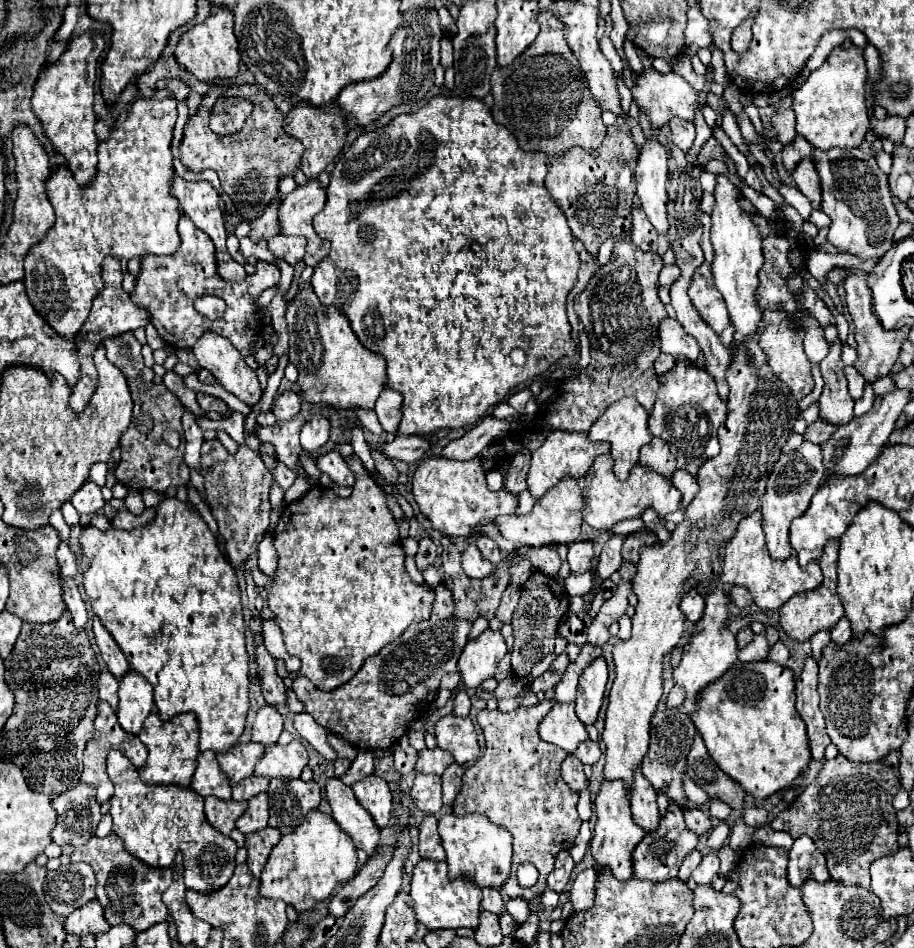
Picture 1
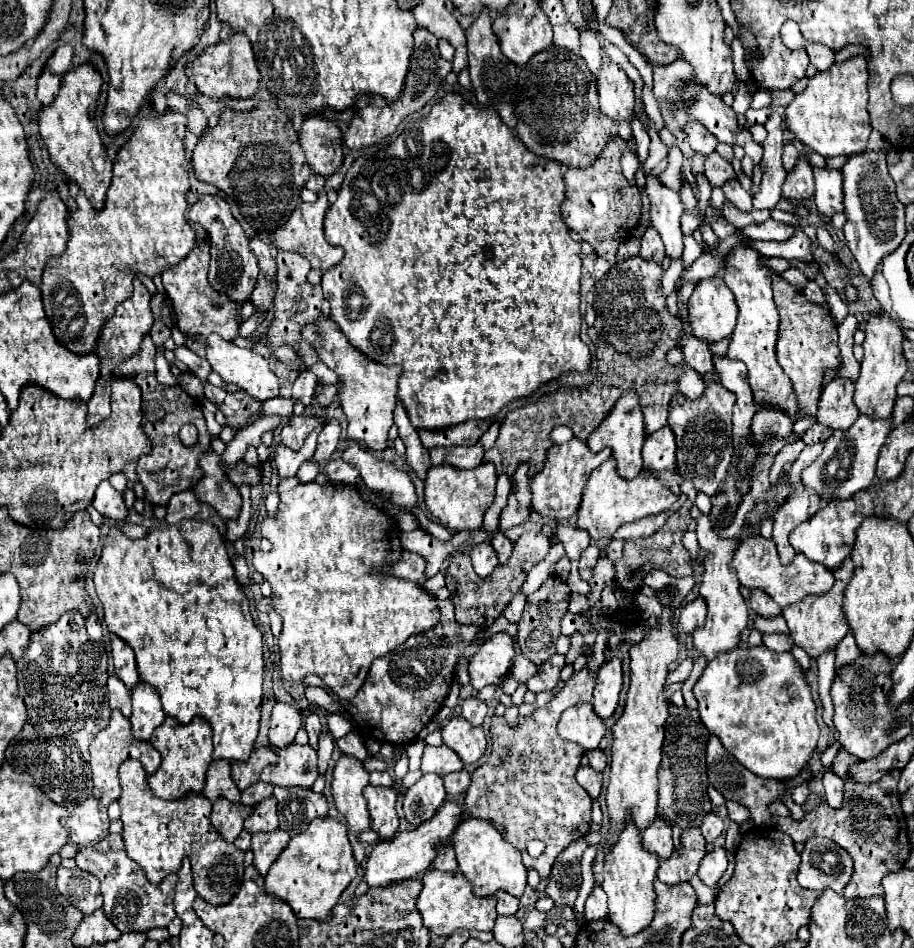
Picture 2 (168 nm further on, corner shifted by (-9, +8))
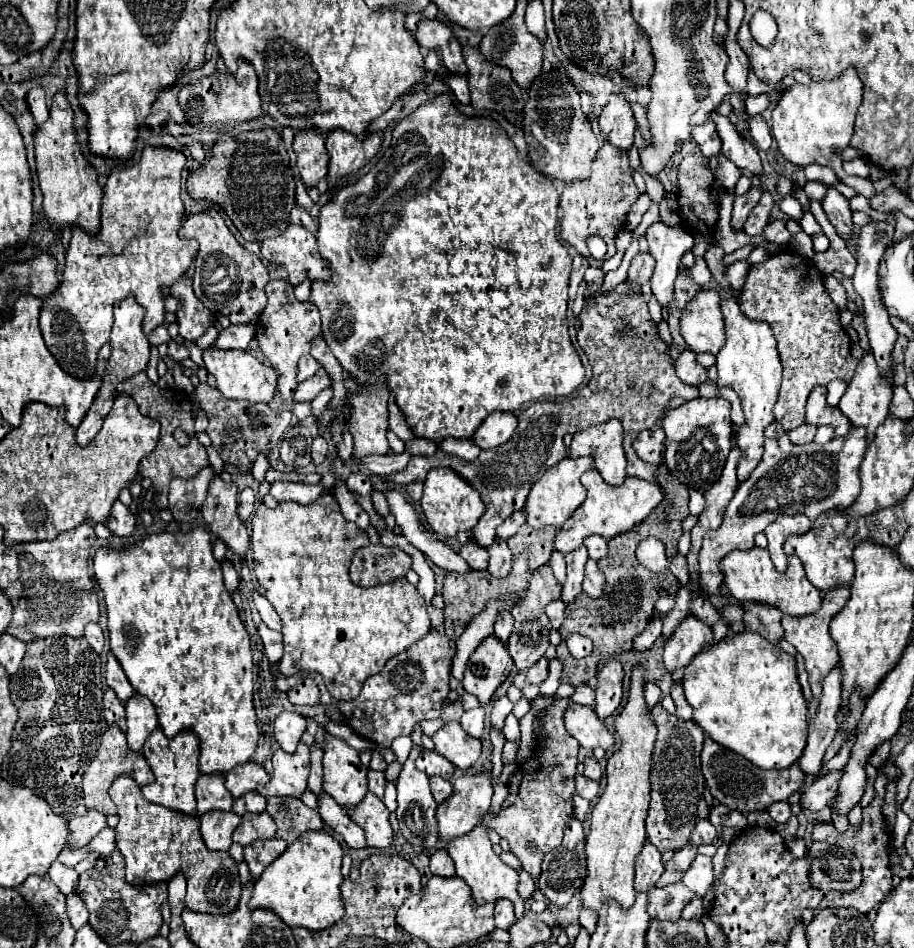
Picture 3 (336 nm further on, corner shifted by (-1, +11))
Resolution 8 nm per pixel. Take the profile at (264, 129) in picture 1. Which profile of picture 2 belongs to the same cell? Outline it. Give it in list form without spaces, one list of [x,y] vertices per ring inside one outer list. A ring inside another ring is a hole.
[[[275,98],[261,100],[247,112],[225,108],[219,122],[201,134],[191,162],[197,178],[231,196],[257,232],[273,232],[285,224],[289,212],[301,204],[299,188],[313,174],[301,152],[297,130]]]

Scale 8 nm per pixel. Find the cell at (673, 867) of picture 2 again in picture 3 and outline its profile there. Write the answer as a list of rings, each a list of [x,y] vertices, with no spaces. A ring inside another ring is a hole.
[[[685,845],[685,849],[677,851],[671,861],[665,863],[665,873],[661,875],[661,879],[657,881],[659,887],[665,887],[665,885],[671,885],[671,883],[677,883],[683,879],[685,871],[689,869],[691,861],[697,857],[697,847],[695,845]]]

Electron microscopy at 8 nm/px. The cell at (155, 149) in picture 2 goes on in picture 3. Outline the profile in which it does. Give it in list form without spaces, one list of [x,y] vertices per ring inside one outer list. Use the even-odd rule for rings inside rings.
[[[145,147],[141,159],[133,167],[117,167],[105,185],[103,207],[101,207],[101,233],[97,237],[89,237],[81,233],[81,229],[73,229],[73,237],[67,249],[65,277],[53,297],[43,301],[41,309],[41,333],[47,349],[57,359],[59,367],[77,377],[91,379],[97,367],[97,353],[103,343],[109,339],[113,327],[113,305],[119,299],[129,295],[145,309],[143,332],[148,336],[155,327],[167,323],[165,321],[165,297],[169,295],[169,287],[179,281],[193,263],[193,257],[199,251],[199,245],[193,239],[179,237],[179,229],[183,225],[183,201],[181,201],[181,171],[185,167],[185,155],[167,147]]]

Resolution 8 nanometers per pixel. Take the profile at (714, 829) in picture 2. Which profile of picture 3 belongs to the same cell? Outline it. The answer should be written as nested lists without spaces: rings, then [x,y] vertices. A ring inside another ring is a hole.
[[[701,819],[701,821],[697,821],[697,825],[695,825],[695,829],[693,829],[693,833],[691,833],[691,837],[689,837],[689,843],[691,845],[709,845],[709,843],[713,843],[713,839],[715,839],[715,827],[707,821],[707,819]]]

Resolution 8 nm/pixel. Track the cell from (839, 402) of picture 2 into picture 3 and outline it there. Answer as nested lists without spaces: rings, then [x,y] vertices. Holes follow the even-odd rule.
[[[815,387],[807,399],[805,405],[805,423],[807,425],[833,425],[835,427],[835,435],[845,437],[845,433],[849,433],[849,419],[839,413],[837,407],[829,407],[825,401],[825,387]]]

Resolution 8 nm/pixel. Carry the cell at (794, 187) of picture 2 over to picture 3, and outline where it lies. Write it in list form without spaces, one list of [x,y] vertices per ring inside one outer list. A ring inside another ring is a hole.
[[[761,195],[757,207],[749,213],[749,217],[747,217],[747,221],[745,221],[745,229],[743,229],[743,231],[745,231],[749,237],[755,237],[755,235],[761,235],[761,233],[763,233],[765,225],[769,223],[771,205],[773,205],[771,195]]]

